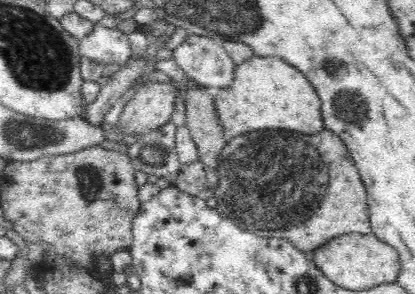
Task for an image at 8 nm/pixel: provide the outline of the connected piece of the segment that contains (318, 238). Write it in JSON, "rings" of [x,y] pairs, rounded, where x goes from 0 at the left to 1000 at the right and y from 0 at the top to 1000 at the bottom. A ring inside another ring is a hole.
{"rings":[[[651,439],[559,469],[525,534],[528,626],[508,656],[525,684],[520,711],[593,786],[631,806],[680,806],[742,864],[817,799],[887,796],[894,765],[887,752],[884,643],[858,558],[839,527],[824,473],[790,439],[761,459]]]}

